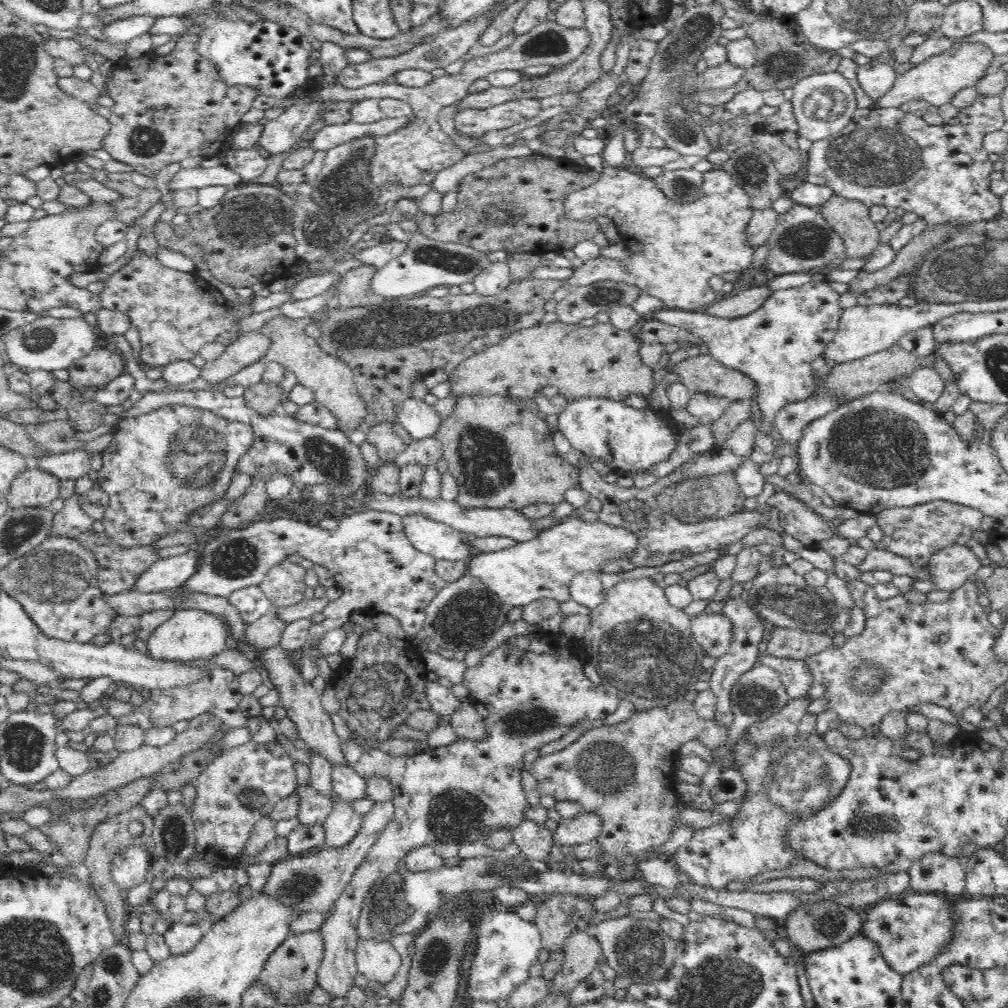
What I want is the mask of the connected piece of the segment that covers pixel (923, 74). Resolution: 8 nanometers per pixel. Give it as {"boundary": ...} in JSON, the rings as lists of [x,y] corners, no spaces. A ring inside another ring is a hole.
{"boundary":[[[954,43],[941,54],[923,60],[904,72],[898,74],[892,88],[878,100],[876,107],[899,107],[904,101],[919,100],[929,102],[932,106],[948,104],[963,88],[974,86],[992,66],[995,54],[983,44]]]}

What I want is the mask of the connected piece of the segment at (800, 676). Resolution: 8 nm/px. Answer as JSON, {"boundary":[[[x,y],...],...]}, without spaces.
{"boundary":[[[761,651],[757,664],[773,669],[780,676],[790,699],[803,698],[812,688],[812,677],[803,660],[792,658],[778,658],[766,651]]]}

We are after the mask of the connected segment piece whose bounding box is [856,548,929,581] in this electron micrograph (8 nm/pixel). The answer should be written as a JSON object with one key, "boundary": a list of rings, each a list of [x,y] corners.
{"boundary":[[[878,548],[870,549],[866,558],[863,558],[862,562],[856,565],[856,570],[863,573],[888,571],[893,575],[908,575],[914,580],[929,580],[927,568],[913,568],[905,558],[888,550],[880,550]]]}

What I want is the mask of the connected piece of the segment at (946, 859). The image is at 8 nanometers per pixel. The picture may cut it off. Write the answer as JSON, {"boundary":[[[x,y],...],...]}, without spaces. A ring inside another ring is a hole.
{"boundary":[[[931,852],[909,868],[908,892],[962,894],[965,892],[965,869],[958,857]]]}

